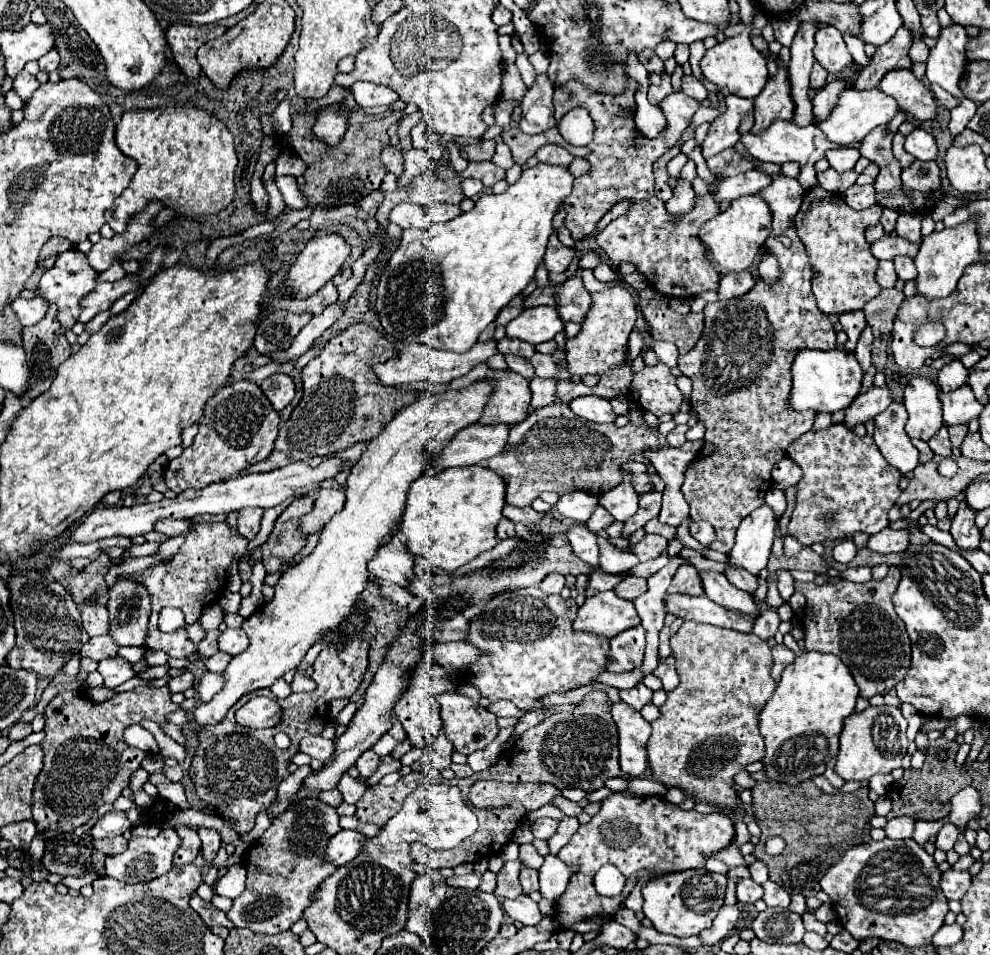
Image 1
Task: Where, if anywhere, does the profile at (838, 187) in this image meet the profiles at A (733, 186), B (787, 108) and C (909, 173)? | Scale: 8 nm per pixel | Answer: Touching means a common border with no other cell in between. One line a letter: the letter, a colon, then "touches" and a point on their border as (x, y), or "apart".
A: apart
B: apart
C: apart

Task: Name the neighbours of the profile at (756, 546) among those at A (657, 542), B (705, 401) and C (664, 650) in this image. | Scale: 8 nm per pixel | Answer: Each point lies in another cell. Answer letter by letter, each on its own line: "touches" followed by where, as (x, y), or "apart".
A: apart
B: touches (739, 524)
C: apart

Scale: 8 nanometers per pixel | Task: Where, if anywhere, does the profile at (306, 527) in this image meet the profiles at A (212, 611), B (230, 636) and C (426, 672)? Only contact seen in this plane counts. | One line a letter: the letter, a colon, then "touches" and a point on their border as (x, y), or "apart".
A: apart
B: apart
C: apart

